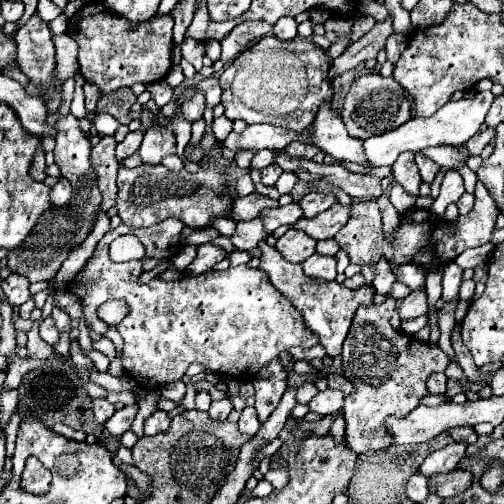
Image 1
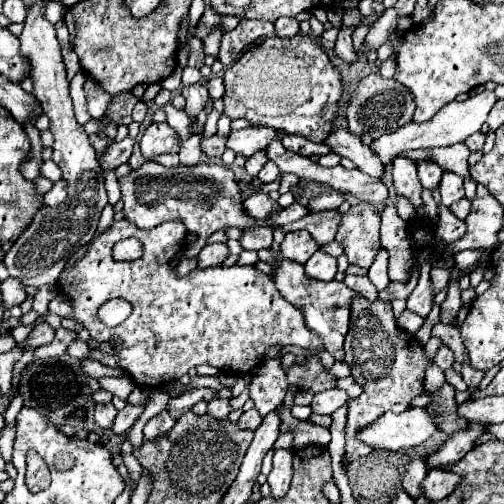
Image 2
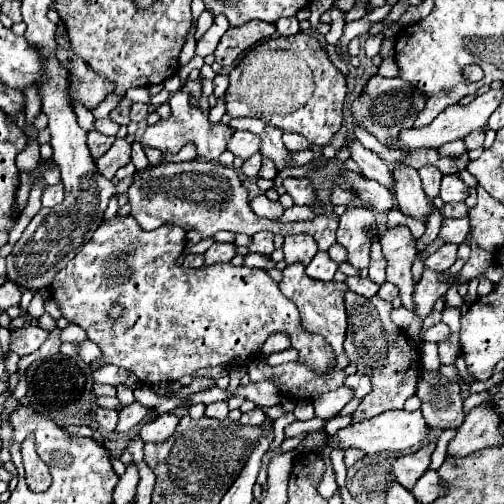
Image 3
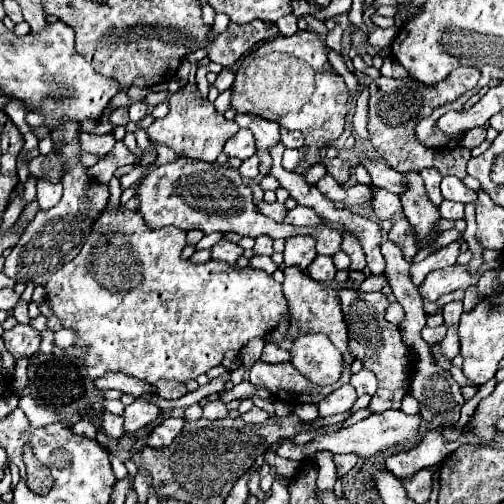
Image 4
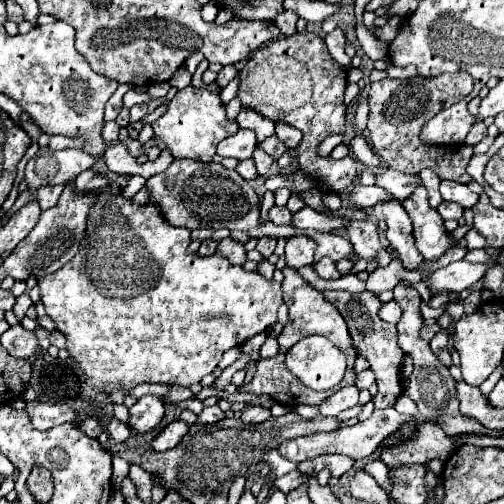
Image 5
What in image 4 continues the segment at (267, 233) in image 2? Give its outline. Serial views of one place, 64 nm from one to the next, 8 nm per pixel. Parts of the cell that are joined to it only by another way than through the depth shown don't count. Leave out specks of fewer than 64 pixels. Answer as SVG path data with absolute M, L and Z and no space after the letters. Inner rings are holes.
M258 236L256 244L254 244L254 252L272 256L272 238L270 236Z

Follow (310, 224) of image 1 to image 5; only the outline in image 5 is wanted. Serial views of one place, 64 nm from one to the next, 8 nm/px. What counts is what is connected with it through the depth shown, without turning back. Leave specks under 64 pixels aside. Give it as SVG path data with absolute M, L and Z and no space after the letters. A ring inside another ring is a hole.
M174 160L164 172L154 174L152 178L146 180L146 188L150 190L148 194L148 204L160 208L164 214L164 220L172 226L182 226L182 228L228 228L228 230L240 230L246 232L250 238L290 238L296 234L306 234L312 240L316 240L316 262L322 256L330 256L332 260L340 258L350 258L352 254L352 244L334 234L334 232L312 232L312 230L300 230L296 226L276 226L272 222L260 224L259 218L259 198L254 188L236 172L228 170L222 164L204 164L204 162L194 162L194 160Z

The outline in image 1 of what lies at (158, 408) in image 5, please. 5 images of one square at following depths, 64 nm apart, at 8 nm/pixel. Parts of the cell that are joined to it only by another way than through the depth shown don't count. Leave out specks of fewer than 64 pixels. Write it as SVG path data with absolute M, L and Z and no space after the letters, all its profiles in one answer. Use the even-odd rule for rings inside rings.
M132 404L132 406L124 406L122 410L116 410L114 416L104 424L106 430L112 434L112 436L122 436L130 426L132 426L132 420L138 412L138 404Z

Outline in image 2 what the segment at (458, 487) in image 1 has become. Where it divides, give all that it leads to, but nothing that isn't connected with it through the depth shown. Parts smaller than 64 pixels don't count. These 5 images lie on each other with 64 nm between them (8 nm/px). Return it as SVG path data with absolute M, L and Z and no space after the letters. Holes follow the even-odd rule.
M430 470L422 482L422 488L426 498L442 500L444 496L450 496L456 490L456 484L460 484L460 476L456 476L456 472Z

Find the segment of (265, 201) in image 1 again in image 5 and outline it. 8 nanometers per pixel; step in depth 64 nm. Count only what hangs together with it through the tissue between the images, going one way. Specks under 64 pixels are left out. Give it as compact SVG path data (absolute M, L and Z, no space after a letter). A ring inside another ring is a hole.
M272 206L270 212L268 212L268 218L274 222L274 224L292 224L292 212L286 208L286 206Z

